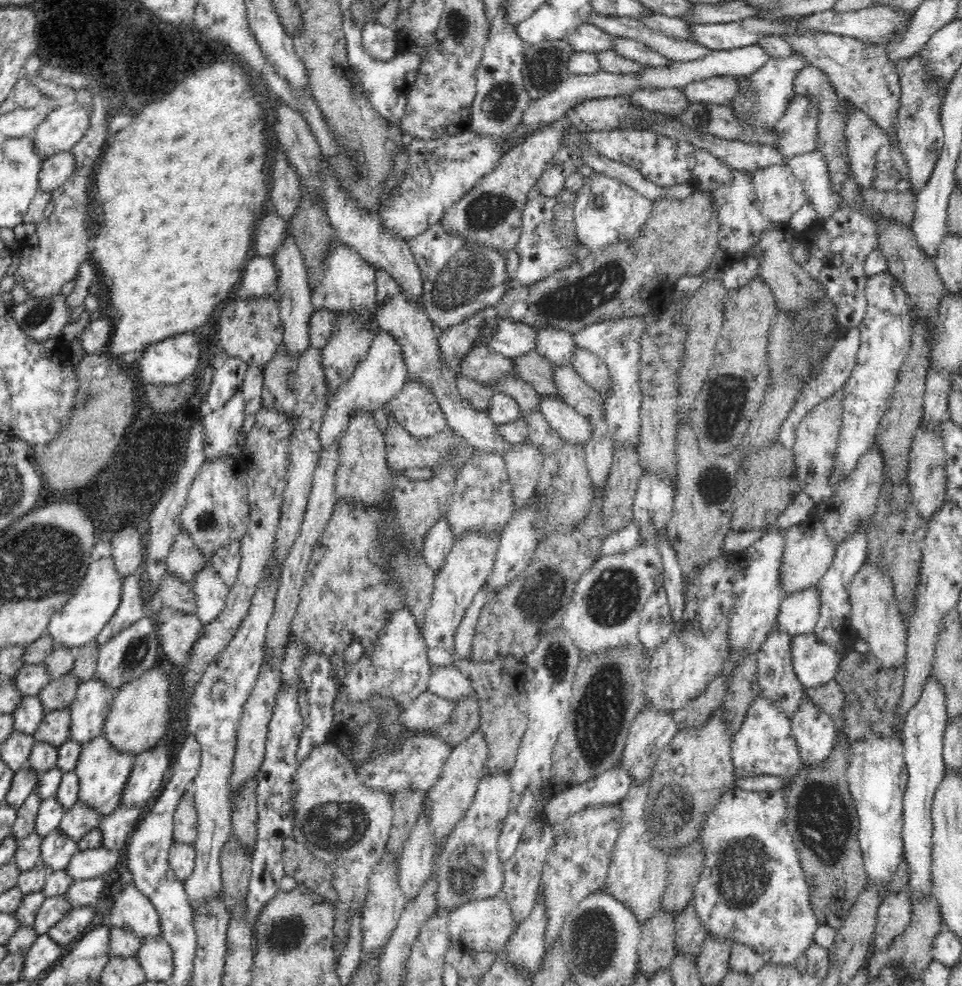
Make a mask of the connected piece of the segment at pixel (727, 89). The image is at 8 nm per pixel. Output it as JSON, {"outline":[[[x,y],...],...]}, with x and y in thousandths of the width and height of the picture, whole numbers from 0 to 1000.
{"outline":[[[741,78],[709,89],[709,94],[717,104],[732,103],[748,108],[761,104],[768,92],[767,79],[763,78]]]}

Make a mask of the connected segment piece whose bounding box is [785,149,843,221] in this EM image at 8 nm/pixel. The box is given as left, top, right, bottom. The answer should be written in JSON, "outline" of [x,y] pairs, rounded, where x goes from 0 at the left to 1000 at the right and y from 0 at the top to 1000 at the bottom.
{"outline":[[[849,151],[847,154],[825,158],[816,165],[821,169],[825,178],[836,188],[841,204],[848,213],[850,223],[862,223],[873,209],[871,197],[865,192],[861,165],[858,157]]]}

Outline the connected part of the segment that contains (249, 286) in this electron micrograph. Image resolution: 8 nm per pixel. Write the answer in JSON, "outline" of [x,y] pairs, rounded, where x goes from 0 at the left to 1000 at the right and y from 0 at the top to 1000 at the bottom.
{"outline":[[[264,259],[258,264],[252,279],[252,286],[247,288],[244,295],[247,302],[283,301],[289,300],[288,296],[288,274],[284,264],[279,260]]]}

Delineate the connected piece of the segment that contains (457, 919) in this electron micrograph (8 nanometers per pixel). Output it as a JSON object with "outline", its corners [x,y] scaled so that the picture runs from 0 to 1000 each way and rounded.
{"outline":[[[519,908],[492,913],[472,920],[472,923],[467,925],[465,938],[469,960],[473,961],[478,968],[482,968],[495,965],[516,967],[520,962],[524,962],[540,937],[541,935],[534,933],[532,929],[528,914],[522,908]]]}

